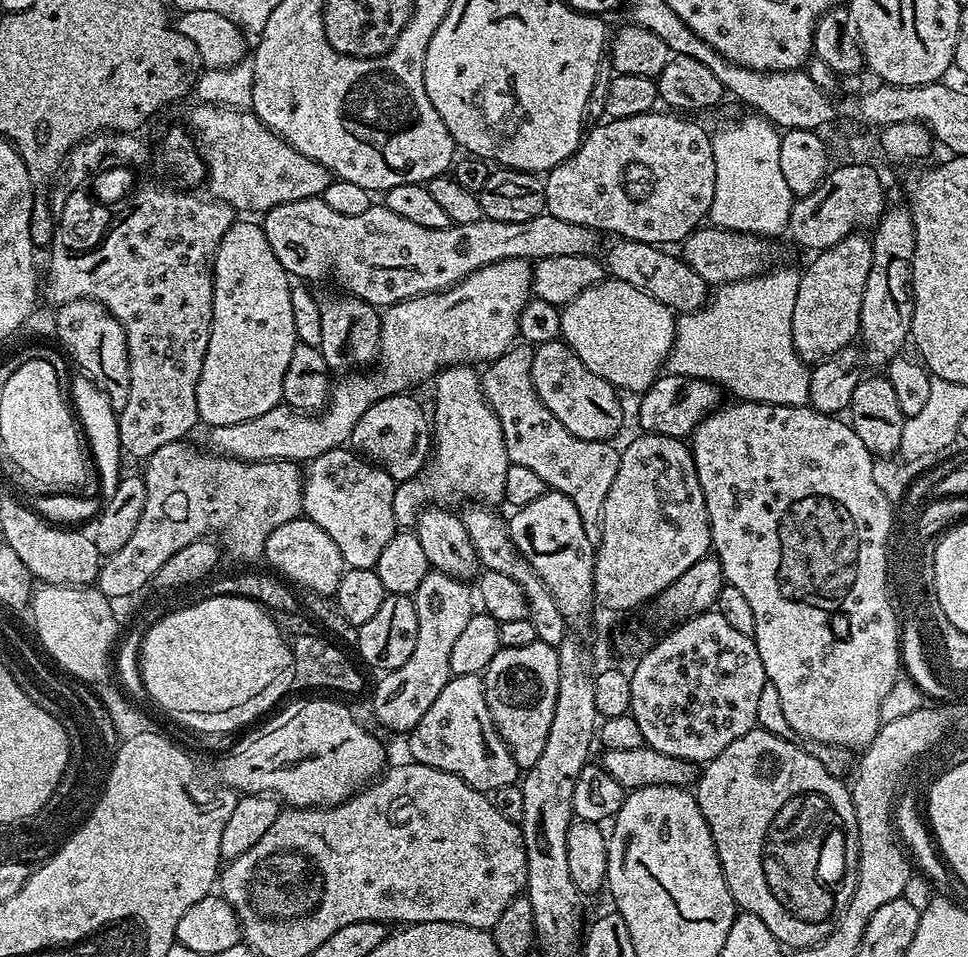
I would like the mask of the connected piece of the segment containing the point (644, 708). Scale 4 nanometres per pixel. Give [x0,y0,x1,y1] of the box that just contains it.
[630,610,768,766]

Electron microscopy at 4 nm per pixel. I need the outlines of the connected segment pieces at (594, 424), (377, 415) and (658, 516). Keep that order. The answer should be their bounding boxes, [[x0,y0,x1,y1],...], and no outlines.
[[532,339,624,441],[351,393,432,480],[592,432,712,612]]

